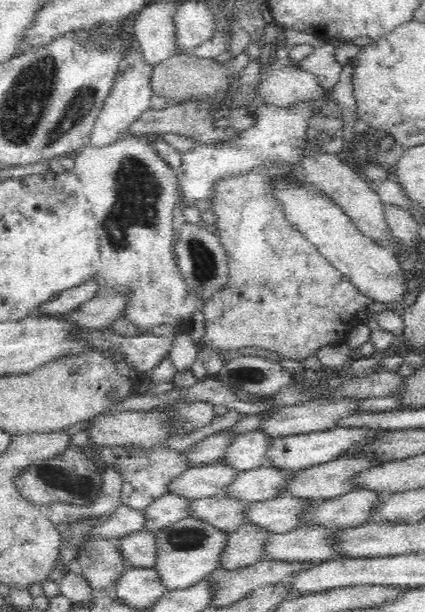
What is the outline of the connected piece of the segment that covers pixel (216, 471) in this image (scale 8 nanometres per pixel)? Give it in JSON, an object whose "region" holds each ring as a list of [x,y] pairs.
{"region":[[[220,458],[210,464],[190,467],[170,483],[169,490],[188,500],[213,497],[223,493],[241,472]]]}

